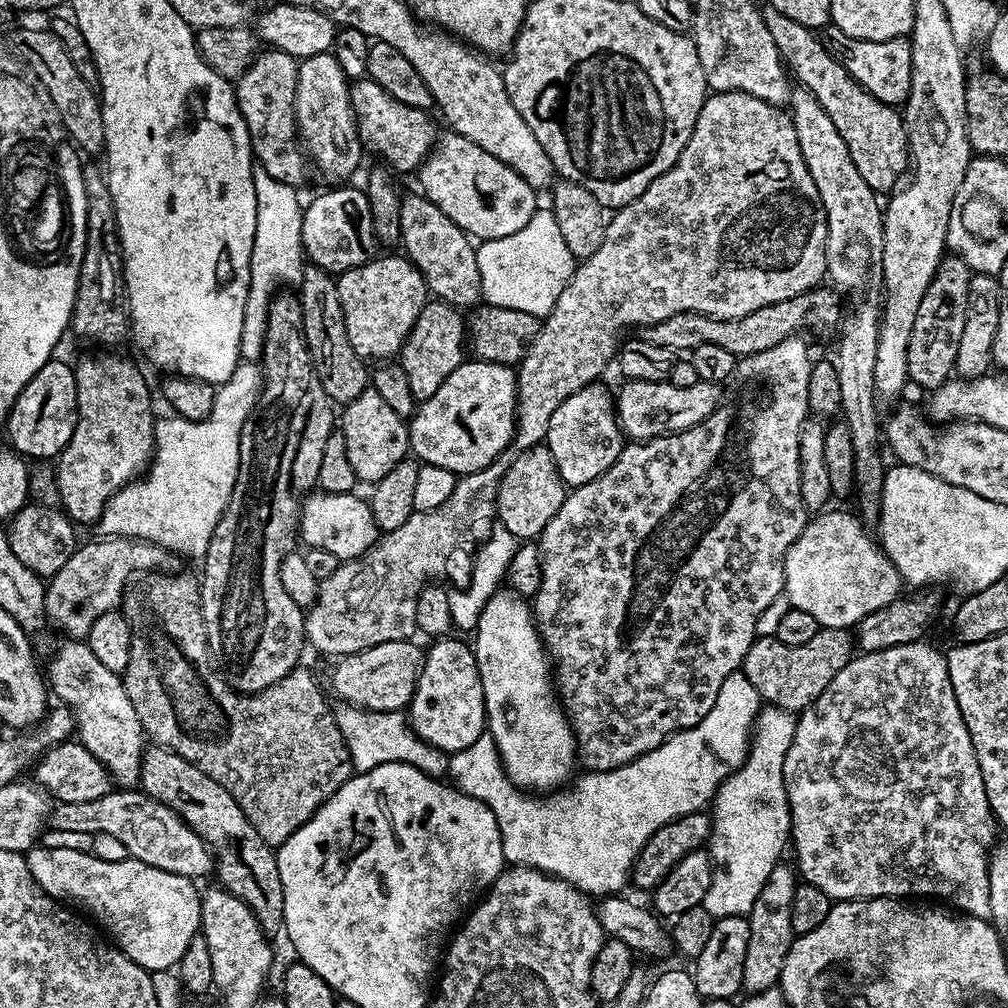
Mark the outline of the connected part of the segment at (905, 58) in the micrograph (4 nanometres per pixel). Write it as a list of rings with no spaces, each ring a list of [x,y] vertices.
[[[825,26],[818,32],[822,46],[828,51],[849,74],[862,85],[874,98],[883,104],[903,105],[910,94],[912,77],[912,42],[911,39],[899,36],[886,42],[866,42],[842,34],[835,26]]]

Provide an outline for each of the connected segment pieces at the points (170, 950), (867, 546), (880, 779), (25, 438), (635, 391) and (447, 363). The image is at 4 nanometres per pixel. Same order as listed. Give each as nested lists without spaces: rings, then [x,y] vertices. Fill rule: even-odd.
[[[37,846],[26,855],[34,882],[47,896],[81,904],[85,913],[92,912],[91,919],[111,937],[115,947],[147,972],[175,969],[190,946],[190,938],[200,932],[200,892],[189,877],[131,858],[106,862],[82,850]]]
[[[824,510],[813,515],[808,525],[798,534],[784,559],[784,591],[791,607],[806,610],[820,623],[821,628],[847,628],[860,623],[866,614],[882,610],[901,595],[902,581],[898,570],[884,555],[879,543],[868,537],[869,529],[862,523],[859,515],[848,512]]]
[[[923,639],[915,640],[912,644],[903,644],[902,646],[890,646],[886,650],[877,652],[865,652],[863,654],[853,655],[842,670],[834,675],[833,681],[826,687],[825,692],[808,708],[799,713],[794,730],[794,742],[790,742],[790,750],[786,750],[786,762],[784,763],[784,785],[788,795],[788,805],[792,815],[792,834],[790,837],[791,847],[796,847],[796,860],[799,875],[803,883],[818,886],[822,894],[826,894],[833,902],[844,900],[872,900],[882,899],[884,897],[908,898],[912,896],[941,896],[953,909],[970,916],[990,917],[990,878],[988,877],[988,853],[991,852],[994,843],[992,831],[997,831],[998,825],[990,815],[988,799],[986,798],[986,786],[982,782],[982,770],[978,766],[978,758],[974,750],[974,742],[970,742],[970,730],[966,730],[966,722],[962,718],[962,710],[958,710],[958,698],[954,698],[954,686],[950,686],[950,670],[948,669],[947,655],[930,645],[924,644]]]
[[[59,358],[46,361],[42,370],[30,378],[22,394],[18,394],[6,423],[8,436],[12,439],[11,447],[21,457],[33,461],[44,460],[47,456],[59,457],[66,442],[70,442],[76,425],[76,373],[73,365]]]
[[[625,379],[623,383],[620,393],[615,393],[614,407],[621,432],[632,442],[652,440],[656,436],[667,436],[692,428],[722,402],[721,385],[705,380],[694,382],[694,386],[674,386],[662,380]]]
[[[435,298],[429,299],[400,347],[398,363],[406,374],[406,382],[410,382],[410,394],[414,394],[417,402],[430,398],[430,394],[435,394],[438,386],[442,386],[442,382],[446,382],[446,378],[450,378],[450,374],[454,374],[456,367],[465,359],[465,317],[452,305]]]

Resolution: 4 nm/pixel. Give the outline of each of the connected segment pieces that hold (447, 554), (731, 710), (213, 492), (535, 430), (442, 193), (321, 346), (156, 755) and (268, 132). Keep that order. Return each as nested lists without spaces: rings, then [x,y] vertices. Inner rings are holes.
[[[507,455],[499,456],[490,466],[477,472],[469,472],[457,479],[454,490],[442,506],[429,512],[412,512],[402,526],[393,532],[385,532],[376,545],[357,560],[345,560],[330,578],[319,581],[316,603],[307,609],[304,618],[304,635],[307,643],[331,658],[353,656],[355,652],[378,646],[382,642],[406,640],[417,635],[415,610],[419,592],[429,582],[439,581],[440,575],[448,568],[452,555],[459,544],[476,544],[487,540],[496,520],[496,499],[502,478],[506,474],[510,460]]]
[[[744,671],[730,674],[730,678],[726,678],[726,682],[722,682],[722,690],[718,690],[718,698],[714,702],[714,706],[710,706],[710,714],[706,714],[706,718],[702,718],[702,722],[698,722],[692,728],[684,728],[680,732],[674,733],[669,740],[662,741],[657,748],[650,750],[646,754],[642,754],[636,760],[631,760],[629,764],[623,764],[614,770],[606,770],[605,772],[585,771],[583,773],[584,777],[580,781],[577,779],[567,790],[553,790],[545,796],[540,794],[531,796],[527,791],[517,788],[512,783],[511,778],[504,772],[503,764],[500,763],[500,751],[496,749],[496,744],[492,741],[492,737],[487,734],[480,736],[474,742],[470,742],[470,746],[466,746],[466,750],[458,750],[448,756],[448,771],[446,776],[457,790],[465,792],[468,796],[478,798],[483,804],[490,806],[490,810],[494,810],[494,818],[498,818],[498,830],[502,834],[504,859],[509,865],[519,866],[521,868],[536,868],[539,872],[549,872],[552,876],[557,876],[566,882],[570,882],[580,892],[587,894],[589,897],[603,898],[613,894],[623,893],[625,891],[623,888],[626,886],[629,887],[632,865],[635,864],[638,854],[642,850],[642,846],[646,846],[648,839],[662,826],[666,826],[666,822],[677,820],[691,812],[705,811],[715,801],[716,791],[724,785],[724,780],[733,776],[743,766],[745,758],[748,757],[748,745],[750,743],[752,729],[761,707],[762,699],[760,694],[754,688],[753,683],[750,682],[750,679]]]
[[[241,362],[234,374],[230,374],[230,378],[217,387],[214,408],[206,418],[187,420],[175,414],[168,414],[165,420],[157,419],[154,430],[156,447],[152,453],[150,467],[143,478],[137,478],[125,488],[119,488],[108,499],[98,521],[98,528],[104,531],[101,533],[108,538],[127,536],[130,540],[145,540],[157,544],[159,548],[167,548],[169,553],[181,552],[184,556],[193,556],[196,562],[203,561],[210,546],[210,538],[214,534],[214,526],[218,526],[230,502],[230,494],[234,494],[234,482],[238,478],[240,465],[242,426],[260,398],[261,387],[261,365],[256,362]]]
[[[712,92],[708,99],[705,100],[702,110],[698,114],[698,122],[694,126],[694,134],[690,138],[690,142],[686,142],[686,146],[682,150],[682,154],[678,158],[678,162],[674,162],[674,166],[670,170],[666,170],[666,174],[662,174],[658,178],[654,178],[654,182],[650,182],[650,186],[646,186],[646,190],[638,198],[634,198],[634,202],[630,202],[625,208],[619,209],[615,213],[616,216],[607,221],[604,229],[604,237],[602,238],[602,246],[598,246],[598,250],[594,250],[594,254],[589,260],[583,261],[573,272],[572,277],[568,279],[568,285],[562,290],[562,294],[558,294],[558,302],[548,312],[547,316],[543,317],[540,333],[536,336],[536,340],[528,348],[528,352],[525,354],[524,359],[520,361],[518,365],[518,371],[516,372],[516,435],[514,437],[514,448],[516,452],[524,452],[527,448],[533,448],[536,444],[542,444],[547,441],[548,438],[548,423],[550,418],[554,414],[554,410],[558,410],[558,406],[562,406],[562,402],[566,398],[570,398],[570,394],[574,394],[578,390],[582,390],[588,384],[597,383],[601,379],[600,376],[604,372],[604,367],[608,363],[617,359],[620,345],[622,343],[621,337],[627,328],[639,329],[641,326],[647,326],[650,324],[657,324],[662,322],[666,318],[670,318],[674,314],[682,314],[683,312],[701,312],[707,316],[717,316],[723,320],[729,320],[730,318],[742,318],[746,314],[750,314],[754,310],[762,310],[762,306],[770,306],[774,302],[786,302],[790,298],[794,298],[798,294],[808,291],[809,288],[815,288],[821,283],[820,279],[825,279],[826,269],[828,267],[828,259],[826,258],[826,238],[828,237],[828,227],[826,226],[826,210],[822,206],[820,201],[820,195],[818,194],[818,186],[814,186],[814,178],[810,178],[810,170],[806,170],[806,162],[802,158],[802,150],[798,146],[798,134],[794,130],[792,125],[792,117],[783,107],[773,106],[762,102],[762,98],[754,98],[750,94],[745,92]]]
[[[451,130],[439,133],[432,151],[419,166],[419,176],[423,196],[434,202],[450,222],[480,242],[518,234],[538,210],[537,189],[529,186],[526,178],[506,166],[506,162],[498,162],[494,154],[486,154],[482,146],[474,146],[470,138],[462,138],[462,134]]]
[[[311,262],[305,263],[303,269],[298,295],[304,315],[304,341],[308,344],[318,382],[322,382],[322,390],[326,390],[333,405],[343,406],[358,398],[358,394],[362,394],[364,389],[369,387],[370,368],[362,357],[354,354],[354,346],[350,346],[342,314],[342,302],[336,289],[337,277]]]
[[[148,746],[144,749],[140,767],[139,787],[150,798],[170,806],[202,838],[202,842],[212,853],[214,876],[227,890],[237,896],[256,915],[265,933],[280,932],[284,927],[284,895],[282,878],[278,874],[276,853],[258,835],[258,830],[250,826],[250,818],[238,806],[238,802],[214,778],[202,774],[198,766],[186,762],[169,748]]]
[[[264,50],[235,81],[238,110],[250,134],[250,146],[257,165],[279,182],[300,186],[310,173],[310,164],[298,139],[294,114],[294,90],[298,86],[296,57],[275,50]]]

